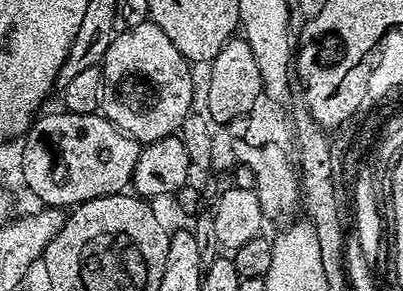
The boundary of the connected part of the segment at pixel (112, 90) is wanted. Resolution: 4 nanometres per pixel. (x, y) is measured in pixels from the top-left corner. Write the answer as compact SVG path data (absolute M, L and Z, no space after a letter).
M152 21L117 32L100 68L105 78L100 114L142 145L177 133L194 106L191 64Z

